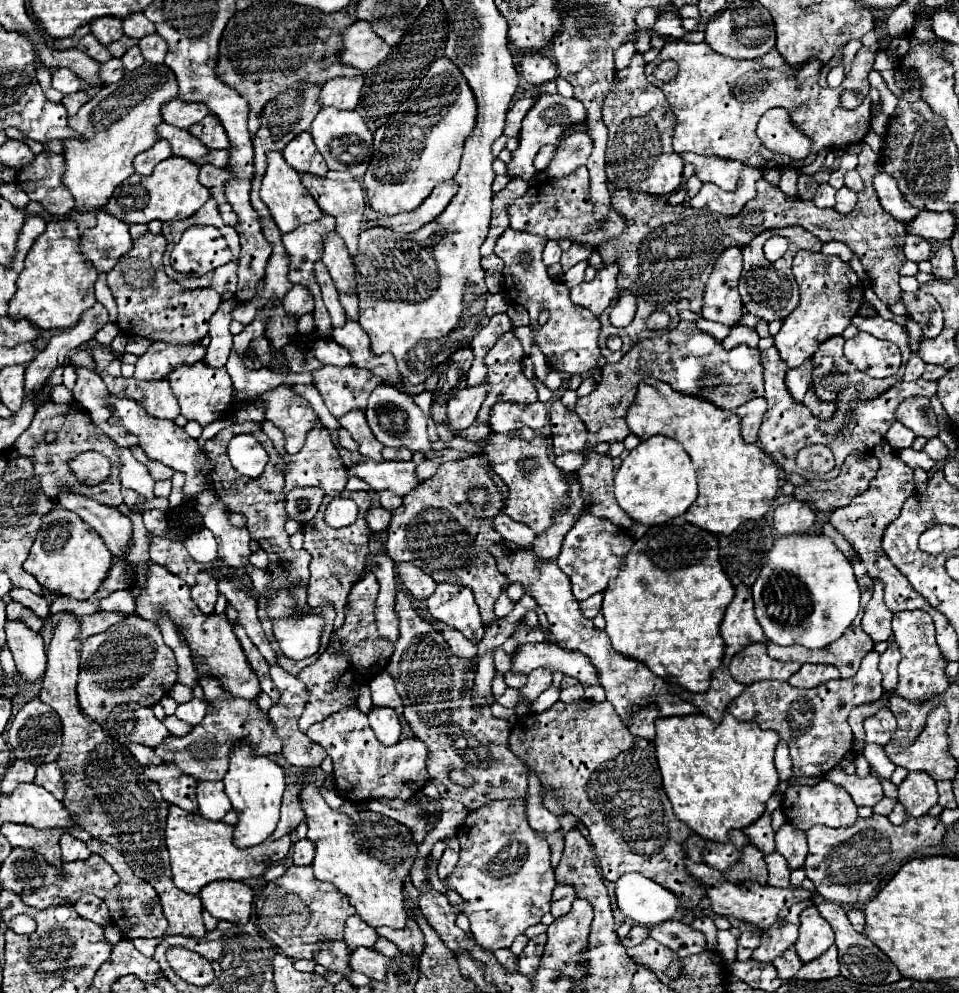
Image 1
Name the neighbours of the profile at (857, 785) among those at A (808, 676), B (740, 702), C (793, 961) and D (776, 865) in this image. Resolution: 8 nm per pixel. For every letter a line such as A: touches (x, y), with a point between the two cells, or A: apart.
A: apart
B: touches (830, 769)
C: apart
D: apart

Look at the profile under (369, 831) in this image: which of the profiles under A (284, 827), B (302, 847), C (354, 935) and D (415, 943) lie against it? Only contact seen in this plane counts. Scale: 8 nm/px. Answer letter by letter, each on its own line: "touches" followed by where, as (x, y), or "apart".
A: touches (300, 802)
B: touches (314, 848)
C: touches (365, 922)
D: touches (395, 927)

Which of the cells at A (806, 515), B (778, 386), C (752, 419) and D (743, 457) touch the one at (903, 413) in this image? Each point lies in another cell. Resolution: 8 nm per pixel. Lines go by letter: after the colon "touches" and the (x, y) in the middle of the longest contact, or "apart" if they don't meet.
A: apart
B: touches (905, 399)
C: apart
D: apart

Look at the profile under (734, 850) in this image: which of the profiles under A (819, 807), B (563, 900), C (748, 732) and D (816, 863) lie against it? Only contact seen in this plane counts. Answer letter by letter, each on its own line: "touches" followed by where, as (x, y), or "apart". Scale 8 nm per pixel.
A: apart
B: apart
C: touches (727, 836)
D: apart

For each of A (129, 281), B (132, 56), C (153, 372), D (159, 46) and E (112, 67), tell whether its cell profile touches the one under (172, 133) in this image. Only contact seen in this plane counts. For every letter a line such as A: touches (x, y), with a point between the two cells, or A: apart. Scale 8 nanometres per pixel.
A: apart
B: apart
C: apart
D: apart
E: apart

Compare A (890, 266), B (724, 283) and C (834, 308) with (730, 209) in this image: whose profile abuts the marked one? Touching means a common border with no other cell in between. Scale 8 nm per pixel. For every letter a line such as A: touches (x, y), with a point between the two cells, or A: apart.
A: touches (721, 213)
B: apart
C: apart

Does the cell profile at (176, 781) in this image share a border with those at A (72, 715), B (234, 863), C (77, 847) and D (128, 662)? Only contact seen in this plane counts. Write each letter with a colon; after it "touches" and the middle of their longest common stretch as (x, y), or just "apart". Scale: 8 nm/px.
A: touches (157, 785)
B: touches (183, 809)
C: apart
D: apart

